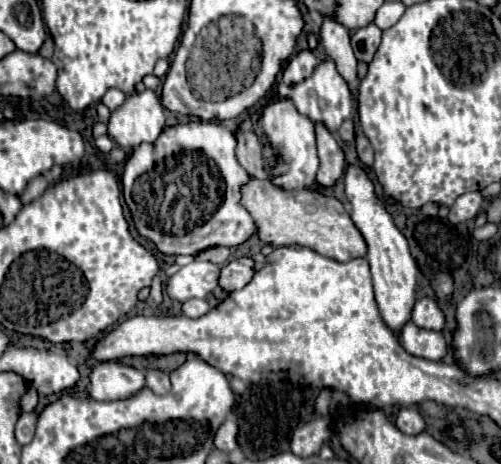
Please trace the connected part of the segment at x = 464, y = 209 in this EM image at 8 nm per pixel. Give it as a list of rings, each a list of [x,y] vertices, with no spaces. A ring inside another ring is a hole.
[[[465,192],[451,206],[451,210],[449,210],[449,222],[453,222],[453,224],[467,222],[467,220],[471,220],[471,218],[475,218],[479,214],[481,206],[483,206],[481,192]]]

